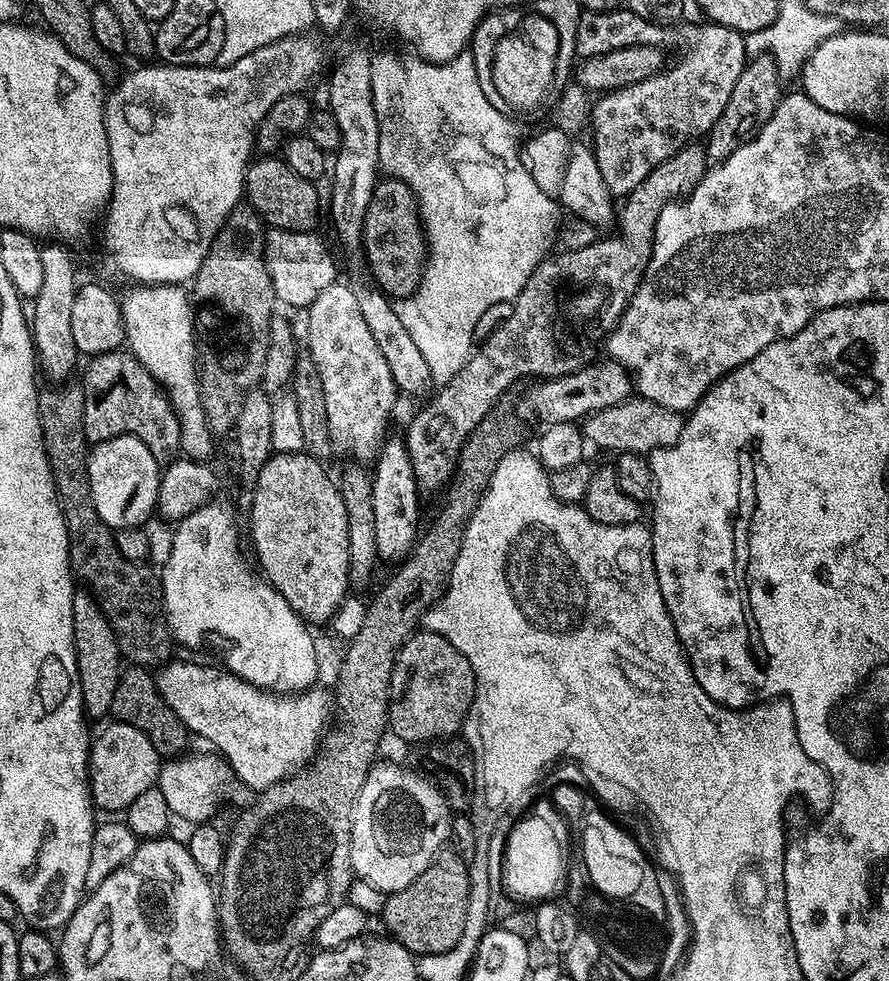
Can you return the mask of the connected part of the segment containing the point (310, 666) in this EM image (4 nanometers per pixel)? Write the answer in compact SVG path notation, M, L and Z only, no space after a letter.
M180 522L175 525L176 533L172 536L172 549L168 552L168 561L164 564L164 572L159 573L160 595L164 597L164 617L168 619L168 631L171 639L180 644L185 644L188 648L209 648L214 655L220 656L219 663L229 672L233 672L238 678L250 682L259 688L269 689L277 694L295 694L311 688L317 683L316 680L316 644L312 641L309 625L300 619L294 609L272 589L272 585L267 580L261 578L255 571L248 569L248 564L244 561L244 556L240 553L240 548L235 544L236 528L232 524L192 524L196 522Z

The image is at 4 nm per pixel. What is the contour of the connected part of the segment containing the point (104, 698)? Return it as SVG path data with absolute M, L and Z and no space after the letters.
M90 594L73 595L74 602L74 650L78 662L78 682L82 686L82 702L85 713L93 721L103 721L112 711L114 690L120 681L122 657L114 630L98 602Z

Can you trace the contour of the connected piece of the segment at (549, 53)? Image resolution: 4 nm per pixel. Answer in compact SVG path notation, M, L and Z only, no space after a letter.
M530 12L518 30L500 36L492 55L491 77L512 110L530 110L545 98L555 83L557 52L558 32L549 19L537 12Z

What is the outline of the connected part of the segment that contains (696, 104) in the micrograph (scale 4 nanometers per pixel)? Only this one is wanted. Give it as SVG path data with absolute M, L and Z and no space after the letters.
M703 22L692 24L680 32L680 57L676 65L665 67L663 72L651 76L646 82L635 84L624 93L624 100L620 98L600 98L590 110L590 125L592 124L592 140L594 153L597 158L598 169L602 172L606 186L613 197L628 196L666 158L670 158L685 144L697 138L707 137L714 122L726 107L743 68L750 59L745 33L734 30L730 26Z

